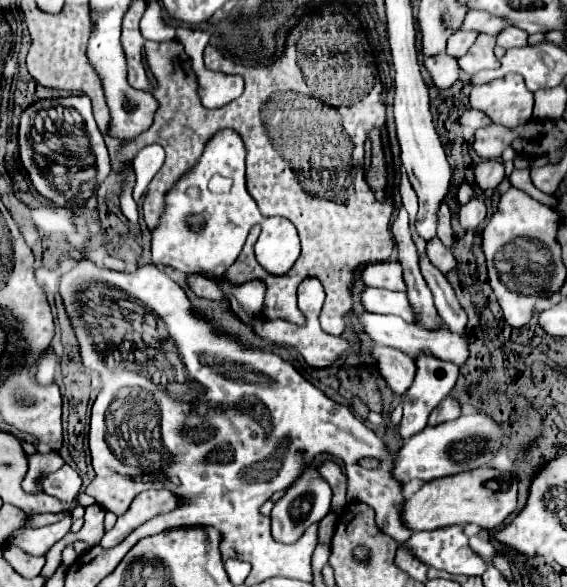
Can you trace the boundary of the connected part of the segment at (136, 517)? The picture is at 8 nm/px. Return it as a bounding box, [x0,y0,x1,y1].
[101,490,177,548]

